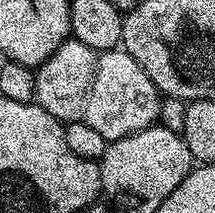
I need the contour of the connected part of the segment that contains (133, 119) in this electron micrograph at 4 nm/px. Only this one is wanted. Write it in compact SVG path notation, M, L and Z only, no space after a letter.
M74 38L64 40L63 45L44 64L39 65L35 74L35 100L46 112L63 121L64 125L81 122L84 126L90 126L99 131L101 138L108 142L152 127L159 119L160 99L161 93L153 86L149 74L137 66L128 52L93 50Z

